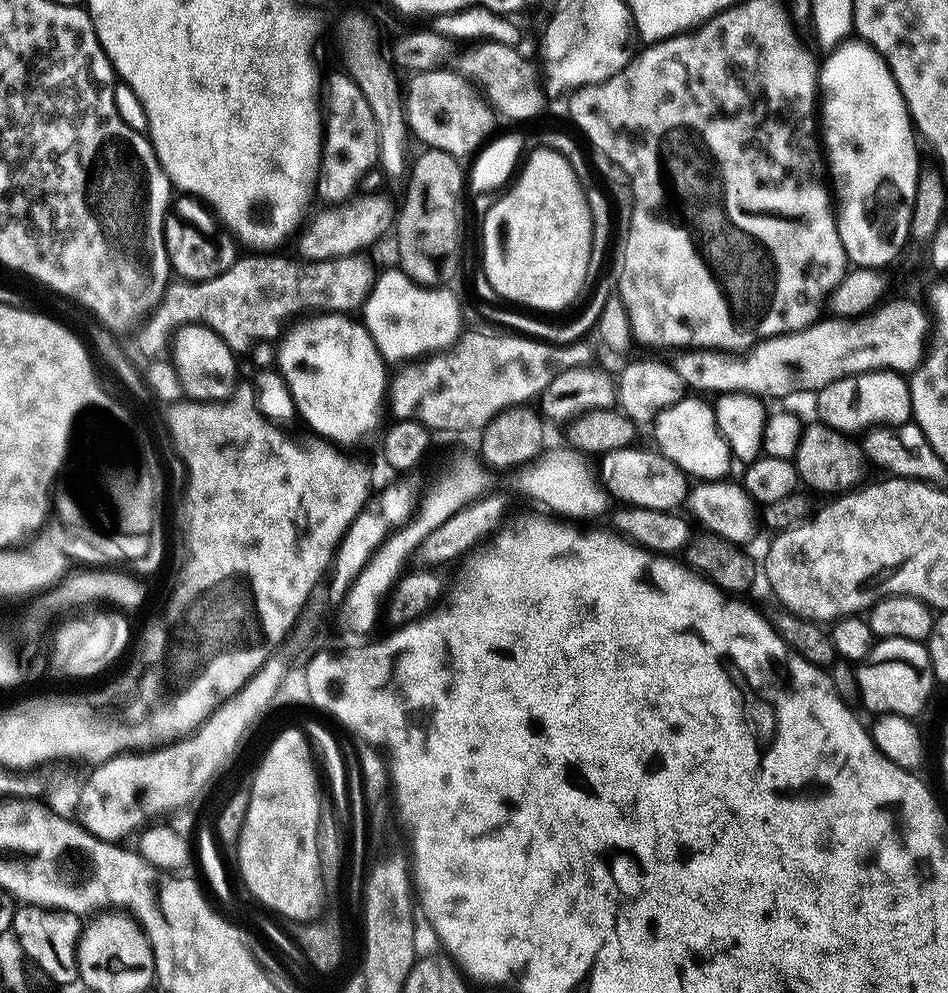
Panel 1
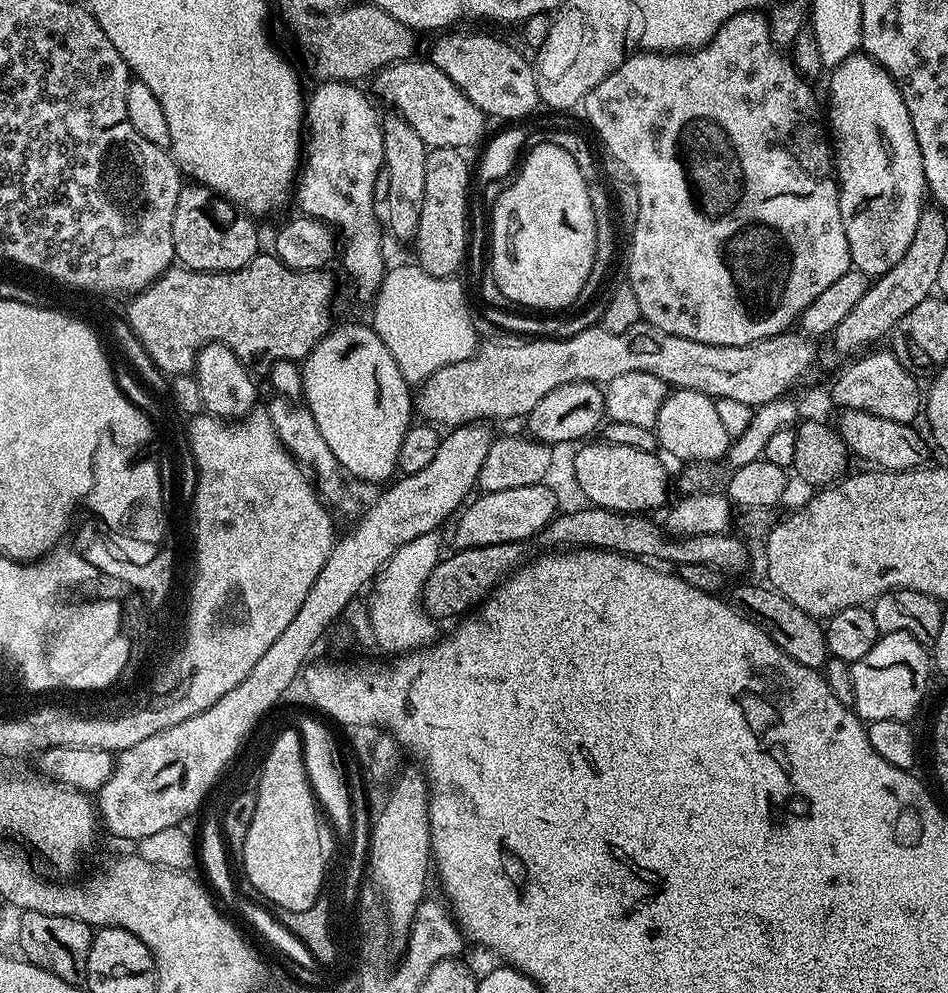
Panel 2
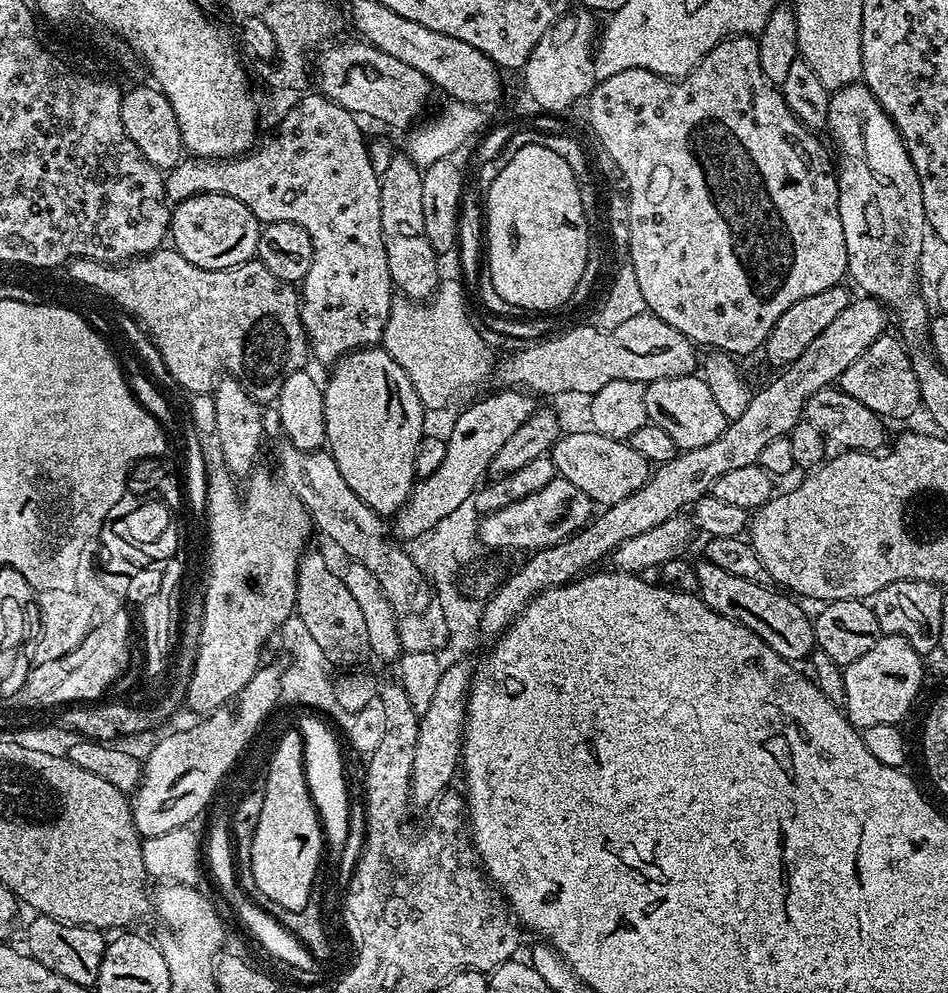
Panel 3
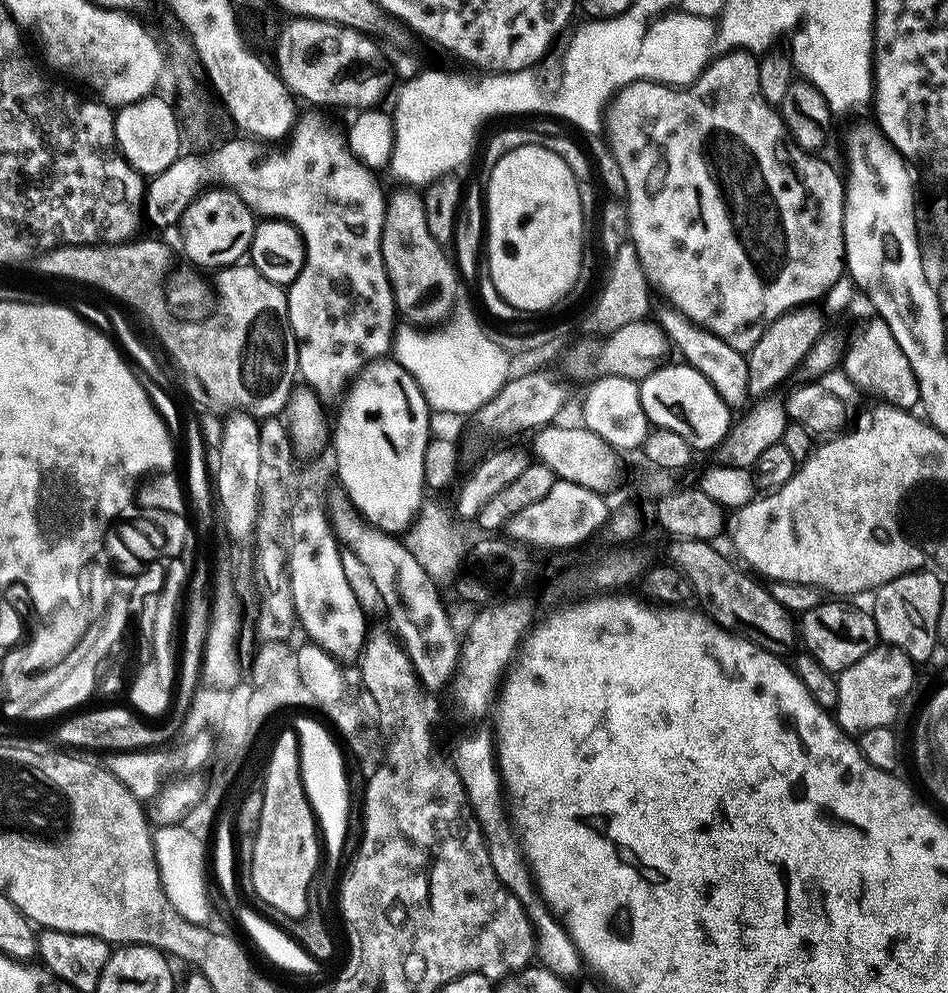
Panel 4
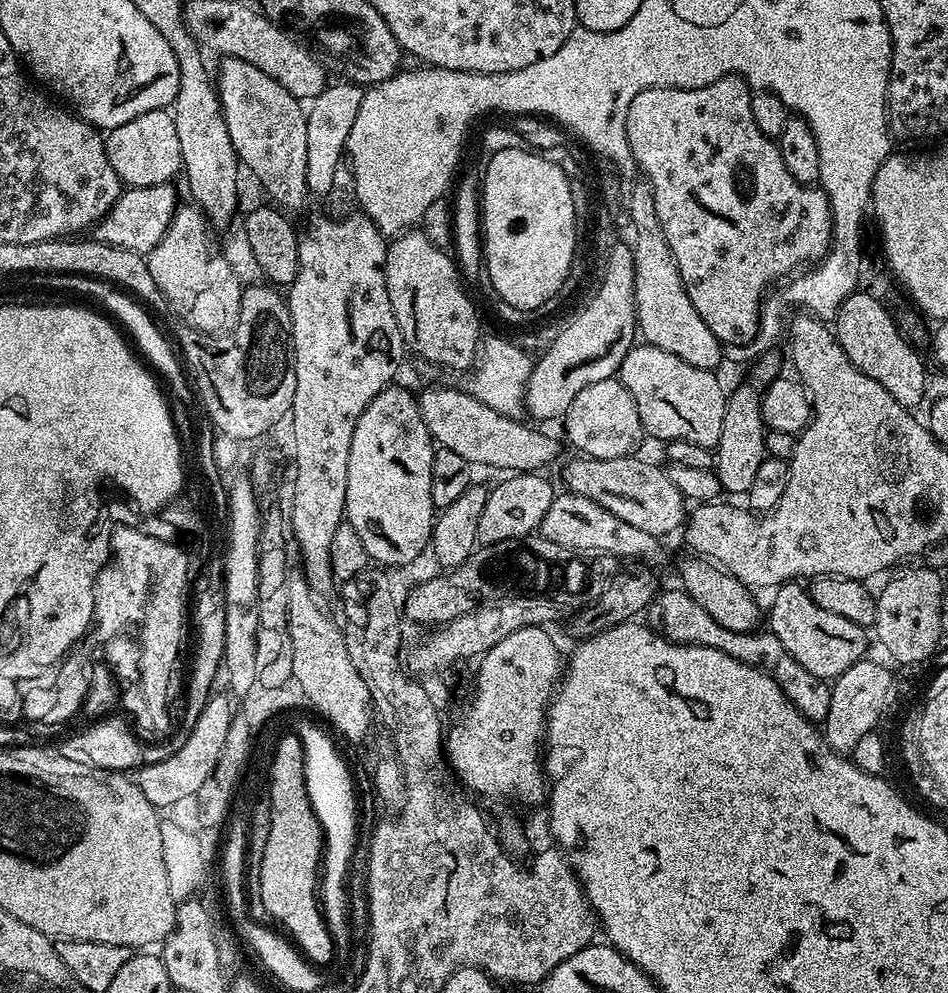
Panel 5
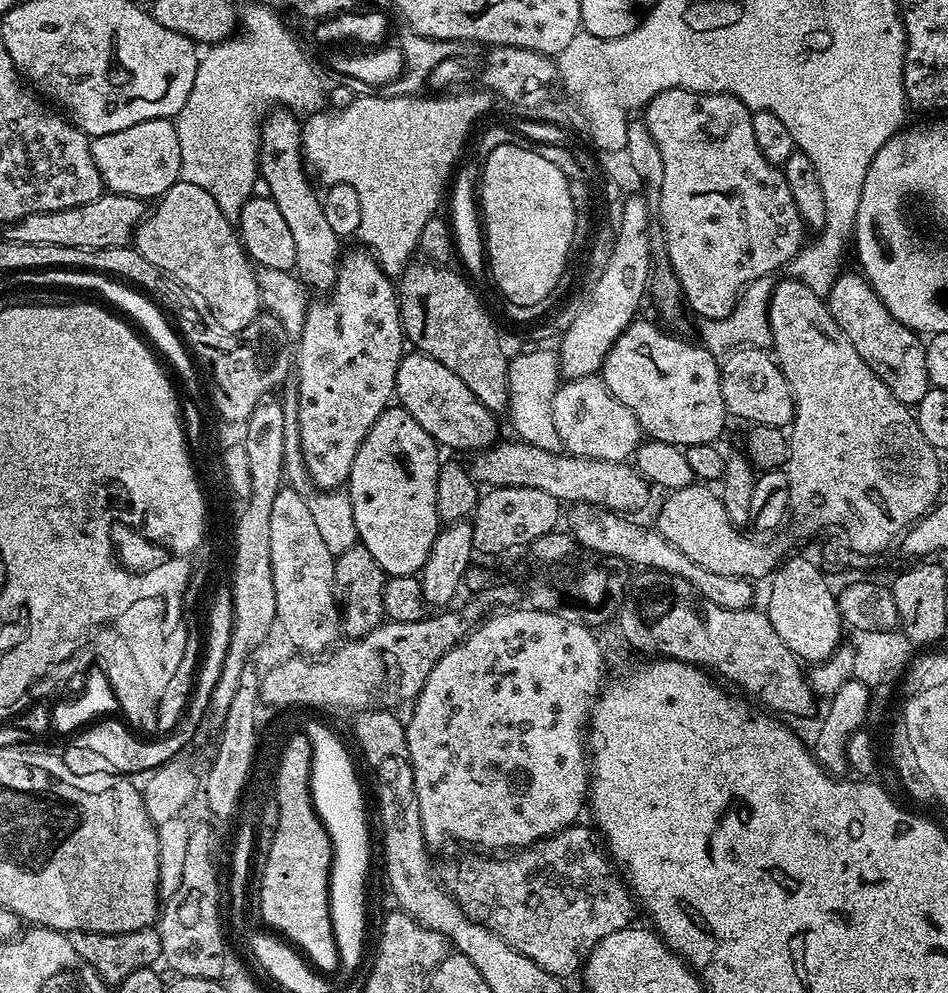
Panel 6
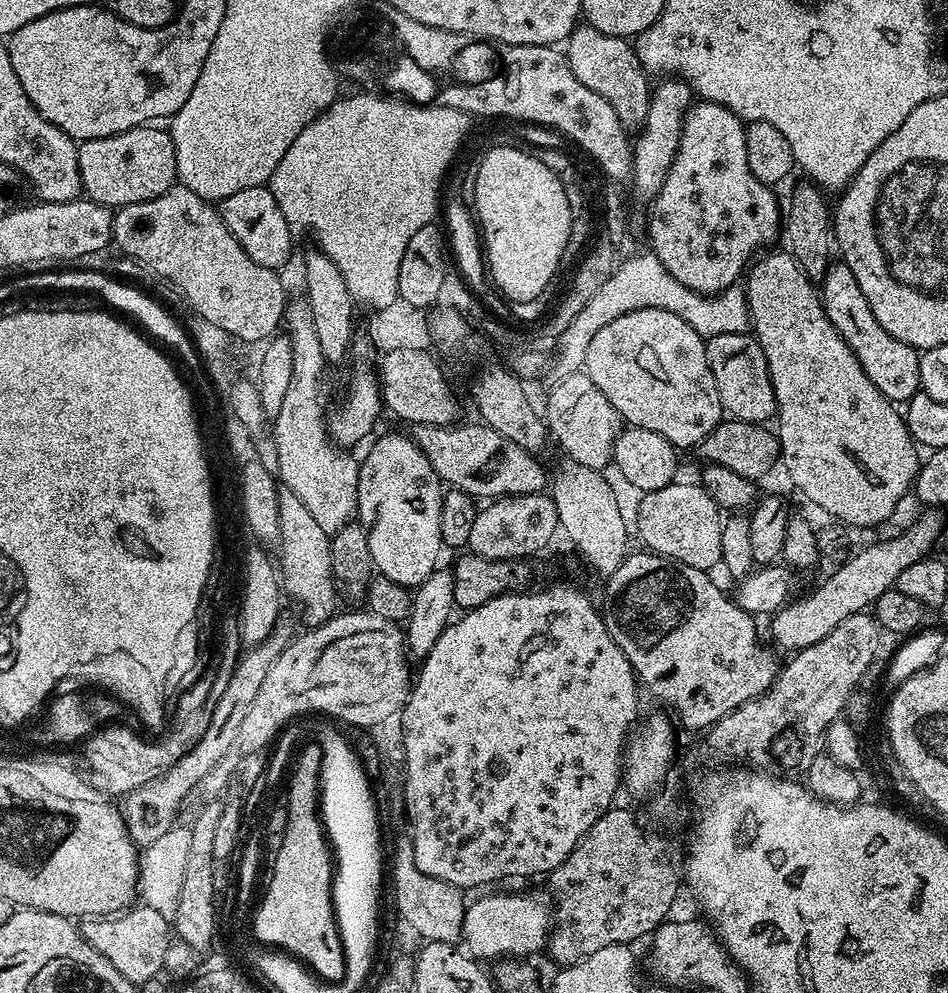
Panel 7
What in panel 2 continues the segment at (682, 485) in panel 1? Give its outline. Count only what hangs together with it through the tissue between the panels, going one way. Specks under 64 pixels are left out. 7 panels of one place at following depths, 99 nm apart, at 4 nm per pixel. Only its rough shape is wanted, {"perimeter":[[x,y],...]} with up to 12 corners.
{"perimeter":[[584,442],[572,472],[589,505],[648,514],[669,503],[656,452]]}

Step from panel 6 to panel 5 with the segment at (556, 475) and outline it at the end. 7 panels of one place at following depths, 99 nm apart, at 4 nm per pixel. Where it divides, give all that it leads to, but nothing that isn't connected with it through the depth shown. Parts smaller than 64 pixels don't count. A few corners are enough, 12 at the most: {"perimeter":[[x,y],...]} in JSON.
{"perimeter":[[583,454],[569,493],[664,538],[686,501],[663,467],[636,454]]}

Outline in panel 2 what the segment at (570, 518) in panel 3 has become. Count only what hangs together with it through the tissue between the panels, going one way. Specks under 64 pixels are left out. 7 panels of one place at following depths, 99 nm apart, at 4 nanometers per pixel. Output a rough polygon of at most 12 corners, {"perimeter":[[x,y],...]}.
{"perimeter":[[541,482],[477,495],[455,547],[531,541],[558,515]]}

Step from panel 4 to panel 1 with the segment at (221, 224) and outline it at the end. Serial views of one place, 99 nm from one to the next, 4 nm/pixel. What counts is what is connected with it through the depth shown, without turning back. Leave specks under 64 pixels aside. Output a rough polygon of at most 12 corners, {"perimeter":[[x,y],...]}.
{"perimeter":[[201,201],[177,203],[164,220],[173,273],[218,278],[237,241]]}

